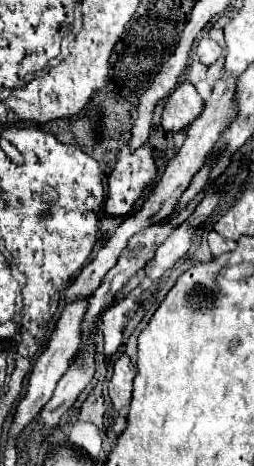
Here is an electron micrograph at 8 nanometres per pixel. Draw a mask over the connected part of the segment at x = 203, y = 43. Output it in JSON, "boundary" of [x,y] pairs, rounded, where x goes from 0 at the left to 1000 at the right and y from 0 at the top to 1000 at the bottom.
{"boundary":[[[799,79],[799,84],[783,84],[768,114],[799,139],[831,139],[839,131],[854,131],[870,122],[870,101],[839,84]]]}

